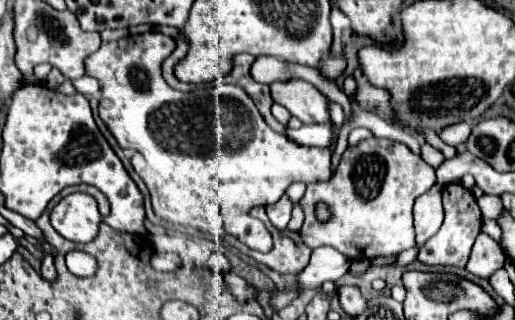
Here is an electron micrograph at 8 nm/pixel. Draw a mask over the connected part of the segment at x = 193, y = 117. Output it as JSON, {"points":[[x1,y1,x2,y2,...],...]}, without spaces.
{"points":[[150,31,150,33,142,33,142,35,128,35,128,37,118,39,118,41,102,43,100,49,98,49,96,53,92,53,92,55,86,59,86,73,92,75,92,77,96,77,96,79,100,81,100,85,102,85,102,97,100,97,100,105,98,105,100,119,108,125,110,133,116,137,116,141,118,141,118,145,120,145,122,149,132,147,132,149,140,151,140,153,146,157,146,161,148,161,154,169,158,169,160,173,170,175,170,177,176,179,176,181,192,181,196,193,206,195,206,197,210,197,212,201,216,201,216,203,220,205,222,217,224,217,224,225,226,225,226,231,228,231,230,235,238,237,238,239,240,239,244,245,248,245,250,249,268,253,268,251,272,249,272,235,270,235,270,231,264,227,264,223,258,221,258,219,252,219,252,217,248,215,248,211,250,211,254,205,270,205,270,203,276,203,276,201,284,195,284,191,288,189,288,185,292,185,292,183,296,183,296,181,302,181,302,183,328,181,328,179,332,177,332,169,330,169,330,155,332,155,332,151,330,151,330,149,320,149,320,147,304,147,304,145,298,145,298,143,290,141,286,135,274,133,274,131,266,125,266,121,262,119,262,115,258,113,254,101,252,101,252,99,242,91,242,87,238,87,238,85,228,85,228,83,216,79,216,83,214,83,212,89,198,89,198,93,182,93,182,91,172,89,172,87,164,81,164,77,162,77,162,61,174,51,174,47,176,47,176,41,174,41,172,37,160,33,160,31]]}

